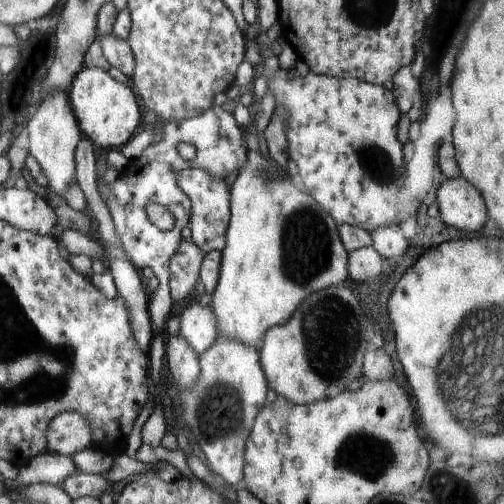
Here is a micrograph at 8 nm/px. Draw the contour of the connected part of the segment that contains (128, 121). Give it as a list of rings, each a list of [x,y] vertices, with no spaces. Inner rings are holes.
[[[83,67],[73,78],[68,93],[82,134],[96,146],[112,149],[124,146],[144,127],[131,84],[117,81],[110,77],[108,71]]]

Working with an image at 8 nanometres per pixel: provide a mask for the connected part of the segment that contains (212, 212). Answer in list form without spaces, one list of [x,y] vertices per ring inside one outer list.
[[[185,168],[176,171],[177,185],[191,200],[191,211],[188,227],[191,230],[193,243],[202,254],[224,250],[226,233],[231,217],[230,186],[222,177],[211,175],[202,169]]]

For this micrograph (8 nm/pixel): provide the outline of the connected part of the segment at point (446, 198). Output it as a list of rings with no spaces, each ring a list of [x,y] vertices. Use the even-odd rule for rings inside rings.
[[[464,177],[443,179],[434,194],[437,198],[440,218],[450,226],[464,232],[480,230],[488,216],[480,192],[466,182]]]

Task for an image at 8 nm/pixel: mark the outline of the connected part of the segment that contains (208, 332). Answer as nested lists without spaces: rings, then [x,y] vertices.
[[[194,301],[189,303],[184,312],[182,312],[179,332],[180,335],[184,335],[189,340],[190,346],[193,346],[193,349],[198,354],[202,354],[219,337],[218,323],[216,313],[210,305],[202,306],[201,303]]]

